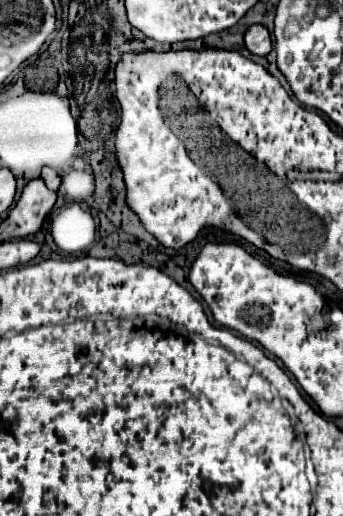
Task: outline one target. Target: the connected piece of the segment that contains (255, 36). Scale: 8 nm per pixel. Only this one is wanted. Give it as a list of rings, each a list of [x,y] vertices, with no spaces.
[[[259,24],[251,26],[247,30],[247,34],[245,34],[245,46],[255,56],[267,56],[271,52],[271,48],[273,48],[271,46],[271,36],[269,36],[267,28],[259,26]]]

